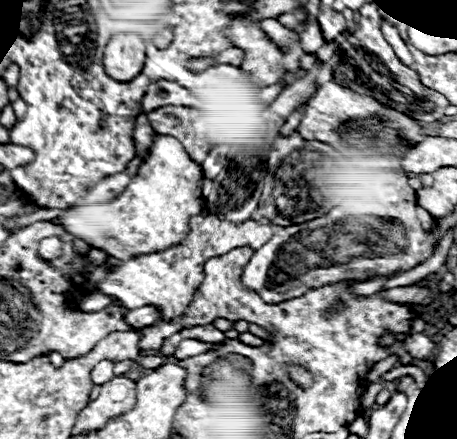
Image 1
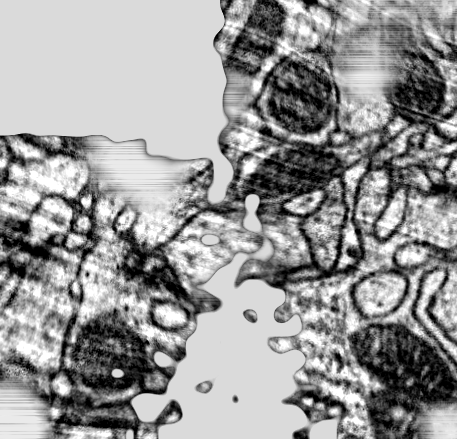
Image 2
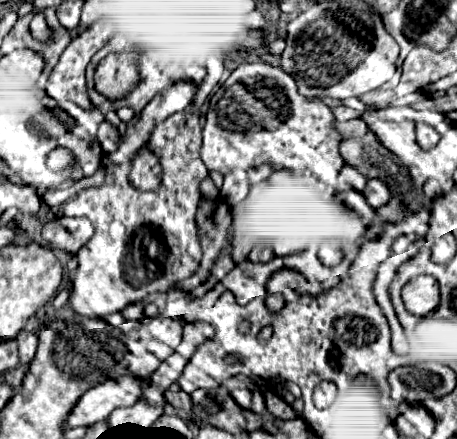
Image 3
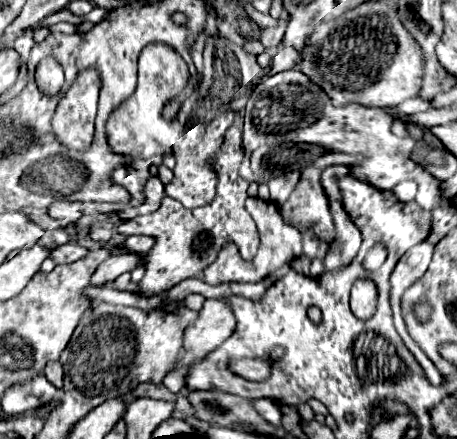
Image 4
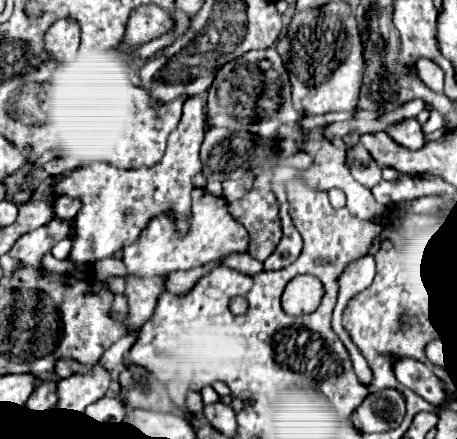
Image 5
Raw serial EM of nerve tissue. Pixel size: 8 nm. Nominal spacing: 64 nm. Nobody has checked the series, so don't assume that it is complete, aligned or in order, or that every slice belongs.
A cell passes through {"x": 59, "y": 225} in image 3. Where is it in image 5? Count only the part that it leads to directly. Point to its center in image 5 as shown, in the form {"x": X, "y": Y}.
{"x": 66, "y": 210}

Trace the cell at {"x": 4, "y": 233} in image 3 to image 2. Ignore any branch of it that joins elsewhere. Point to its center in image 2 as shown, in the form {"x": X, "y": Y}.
{"x": 73, "y": 241}

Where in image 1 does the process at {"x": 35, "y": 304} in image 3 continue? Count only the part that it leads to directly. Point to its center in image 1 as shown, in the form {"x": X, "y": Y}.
{"x": 10, "y": 413}

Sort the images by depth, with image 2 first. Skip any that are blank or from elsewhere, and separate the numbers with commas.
2, 1, 5, 4, 3

